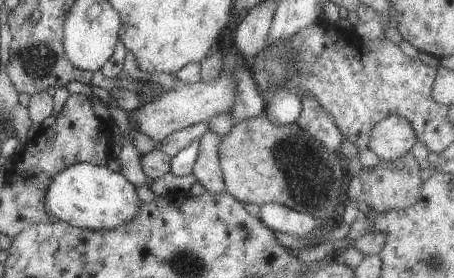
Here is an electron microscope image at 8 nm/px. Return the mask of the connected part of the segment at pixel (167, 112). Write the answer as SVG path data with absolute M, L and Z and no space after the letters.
M221 71L218 78L212 82L181 83L175 89L165 90L154 100L131 110L127 114L133 116L141 132L153 138L155 142L162 141L165 136L177 130L206 122L213 114L230 113L236 98L236 78L232 72Z

